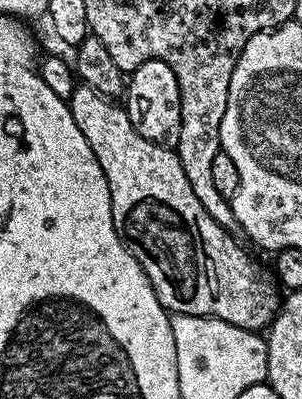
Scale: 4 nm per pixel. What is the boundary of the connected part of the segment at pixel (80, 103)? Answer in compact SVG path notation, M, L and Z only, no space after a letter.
M75 85L74 95L68 101L72 112L72 120L76 120L76 128L80 128L80 132L84 132L84 140L88 140L88 148L92 148L96 160L100 160L100 168L104 168L104 180L108 180L108 192L112 200L112 220L116 224L118 233L122 235L122 241L126 243L126 247L132 252L132 256L138 261L140 268L144 268L144 272L164 309L170 314L191 314L192 316L204 316L205 318L219 318L228 324L236 324L236 328L244 328L255 332L265 331L270 323L274 321L274 315L280 309L279 283L272 277L271 271L269 274L268 271L262 270L261 264L234 239L235 235L231 231L225 230L216 220L212 220L212 216L208 216L208 212L204 212L204 204L200 204L196 192L192 192L192 184L188 184L188 176L184 176L184 168L178 159L177 149L152 144L152 140L144 140L144 136L140 136L140 132L136 132L136 128L132 128L132 120L128 120L128 112L125 108L119 105L115 99L106 98L88 85Z

